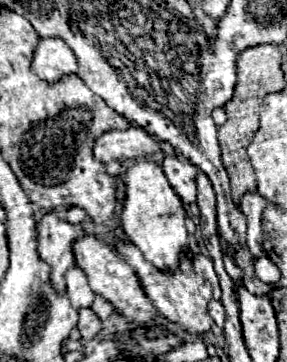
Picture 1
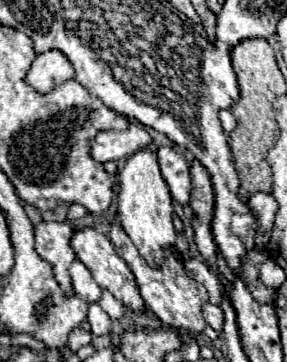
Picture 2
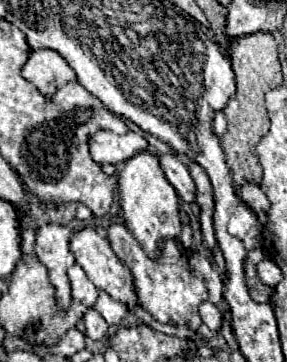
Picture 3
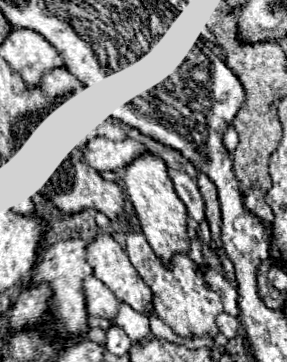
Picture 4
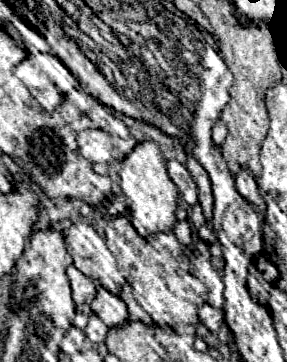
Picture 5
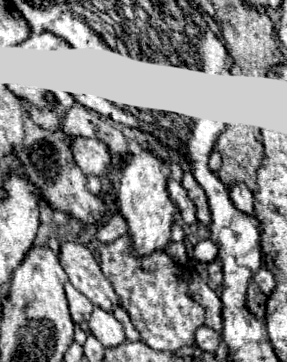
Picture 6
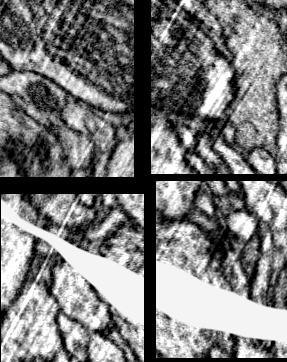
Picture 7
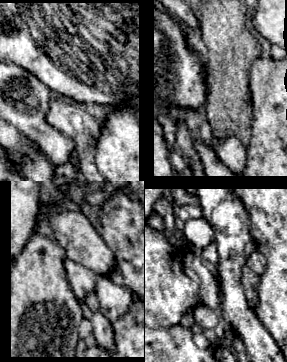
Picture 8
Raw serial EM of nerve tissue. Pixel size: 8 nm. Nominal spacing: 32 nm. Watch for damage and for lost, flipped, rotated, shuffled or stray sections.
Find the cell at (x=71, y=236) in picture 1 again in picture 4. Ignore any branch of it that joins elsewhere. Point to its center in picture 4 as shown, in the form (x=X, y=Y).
(x=64, y=263)

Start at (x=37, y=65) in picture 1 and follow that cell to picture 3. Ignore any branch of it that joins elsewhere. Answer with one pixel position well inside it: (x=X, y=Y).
(x=46, y=69)

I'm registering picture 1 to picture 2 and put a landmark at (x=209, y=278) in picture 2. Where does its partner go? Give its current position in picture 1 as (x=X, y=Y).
(x=213, y=275)

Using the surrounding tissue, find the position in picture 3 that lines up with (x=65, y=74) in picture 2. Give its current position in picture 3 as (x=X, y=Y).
(x=65, y=72)

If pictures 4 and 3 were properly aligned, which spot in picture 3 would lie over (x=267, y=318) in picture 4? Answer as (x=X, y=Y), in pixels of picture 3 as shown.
(x=253, y=313)

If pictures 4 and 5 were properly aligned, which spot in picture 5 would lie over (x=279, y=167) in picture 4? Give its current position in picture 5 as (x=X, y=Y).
(x=269, y=156)

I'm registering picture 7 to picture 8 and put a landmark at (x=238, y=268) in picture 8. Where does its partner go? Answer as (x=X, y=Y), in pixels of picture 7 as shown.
(x=276, y=274)

